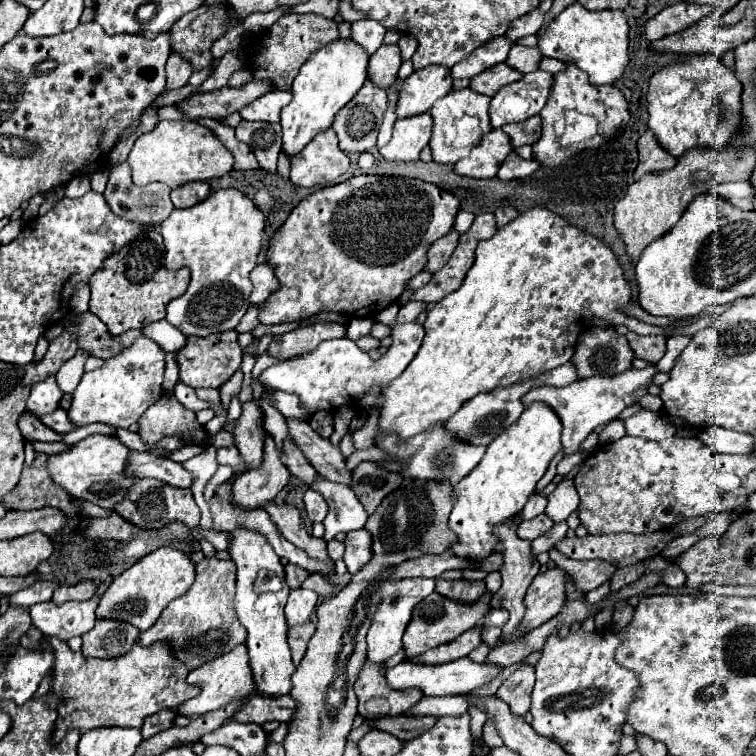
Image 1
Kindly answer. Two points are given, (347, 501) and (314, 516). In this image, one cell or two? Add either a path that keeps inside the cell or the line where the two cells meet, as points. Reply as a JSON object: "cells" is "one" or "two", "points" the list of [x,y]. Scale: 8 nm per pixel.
{"cells":"two","points":[[311,487],[319,492],[328,504],[328,514],[322,523]]}

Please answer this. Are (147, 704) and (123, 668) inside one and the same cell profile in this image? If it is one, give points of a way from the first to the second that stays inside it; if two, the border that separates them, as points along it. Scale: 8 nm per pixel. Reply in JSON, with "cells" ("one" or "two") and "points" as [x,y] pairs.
{"cells":"one","points":[[141,680]]}

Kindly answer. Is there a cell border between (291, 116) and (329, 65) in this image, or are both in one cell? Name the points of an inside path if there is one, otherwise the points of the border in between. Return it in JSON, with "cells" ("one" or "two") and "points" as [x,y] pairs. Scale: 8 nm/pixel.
{"cells":"one","points":[[289,114],[308,105]]}

